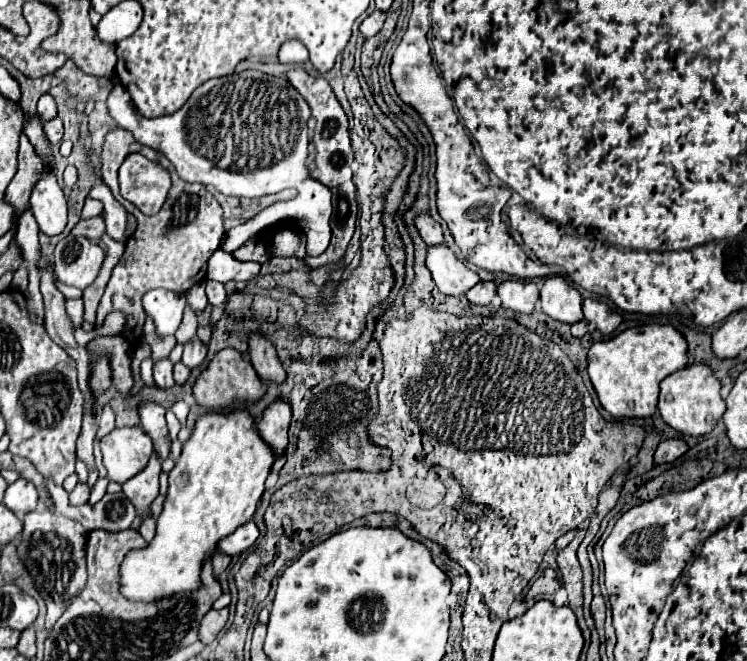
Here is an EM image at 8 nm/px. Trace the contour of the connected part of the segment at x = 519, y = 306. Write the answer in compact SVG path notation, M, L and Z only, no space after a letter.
M523 280L501 282L497 288L497 294L499 294L505 310L513 310L513 312L521 312L521 314L531 314L539 300L537 284L523 282Z

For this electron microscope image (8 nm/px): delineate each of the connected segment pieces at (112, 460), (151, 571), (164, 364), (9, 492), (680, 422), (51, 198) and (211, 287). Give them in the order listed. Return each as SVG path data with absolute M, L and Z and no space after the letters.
M139 426L115 428L101 438L101 454L107 478L123 484L147 466L153 454L153 444Z
M247 412L231 414L205 414L199 416L195 430L183 452L169 472L169 492L163 510L157 518L155 538L145 548L129 550L119 568L119 592L129 602L159 602L175 592L195 592L201 588L201 564L217 552L217 544L233 534L241 524L249 522L263 496L263 486L275 462L269 446L261 440L255 420Z
M161 360L153 364L153 378L159 388L173 388L173 364L169 360Z
M19 478L13 484L9 484L5 490L5 498L3 498L3 504L11 508L15 514L33 512L33 510L21 510L21 508L37 508L37 502L39 502L37 488L33 482L25 478Z
M691 364L685 370L679 370L667 376L661 382L661 396L659 396L659 412L667 426L673 430L687 434L687 436L703 436L709 434L715 424L725 414L725 402L721 400L721 384L713 376L711 368L705 364Z
M53 168L41 170L37 182L33 184L29 206L41 232L49 236L63 232L67 224L67 200L57 184Z
M207 280L205 286L207 286L209 304L211 304L211 306L225 306L225 300L227 300L225 286L223 286L221 282L213 282L213 280Z

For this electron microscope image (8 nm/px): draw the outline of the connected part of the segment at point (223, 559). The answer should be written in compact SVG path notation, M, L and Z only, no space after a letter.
M217 552L217 554L211 558L211 562L213 562L213 574L219 576L221 572L227 570L227 566L231 564L231 558L225 556L225 554L221 554L221 552Z

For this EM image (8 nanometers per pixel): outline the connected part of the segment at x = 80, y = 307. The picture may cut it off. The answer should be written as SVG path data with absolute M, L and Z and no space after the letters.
M66 299L65 310L67 310L67 316L71 320L71 328L77 330L81 328L81 324L84 322L84 305L83 300L80 299Z

